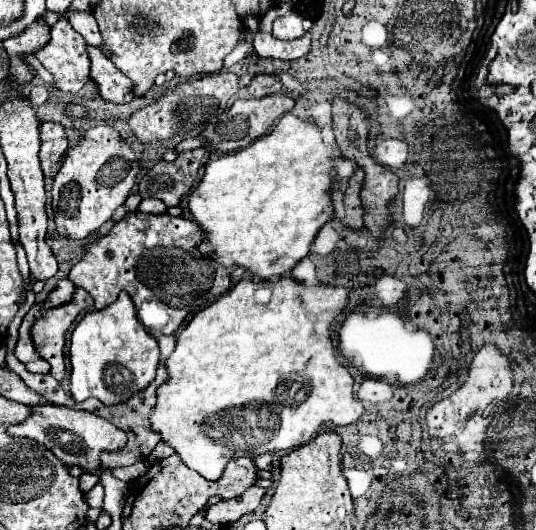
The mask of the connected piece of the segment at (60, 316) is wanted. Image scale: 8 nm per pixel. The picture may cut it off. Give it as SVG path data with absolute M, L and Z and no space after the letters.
M75 288L73 298L69 302L43 312L31 328L31 338L35 342L37 352L51 364L51 376L55 376L57 380L61 380L65 374L65 360L63 360L65 332L79 312L87 312L91 308L93 298L87 294L87 290Z

